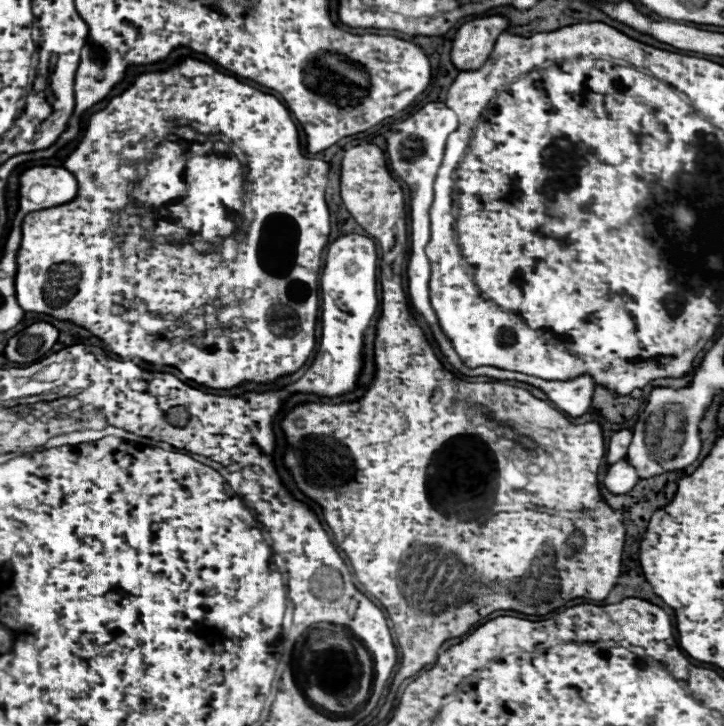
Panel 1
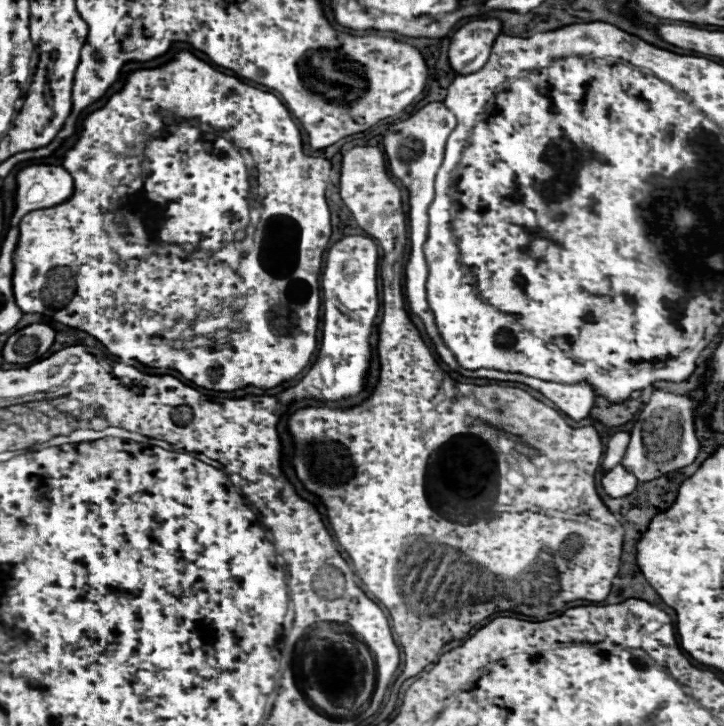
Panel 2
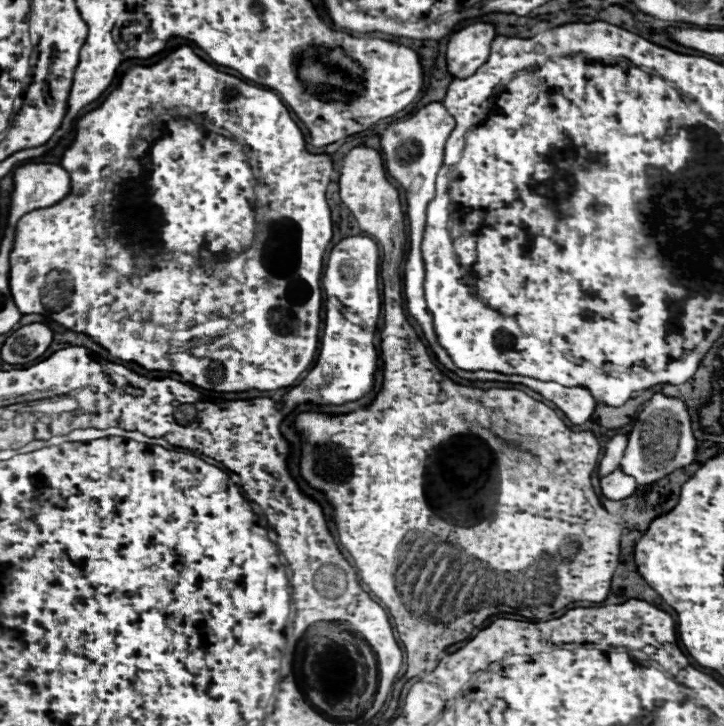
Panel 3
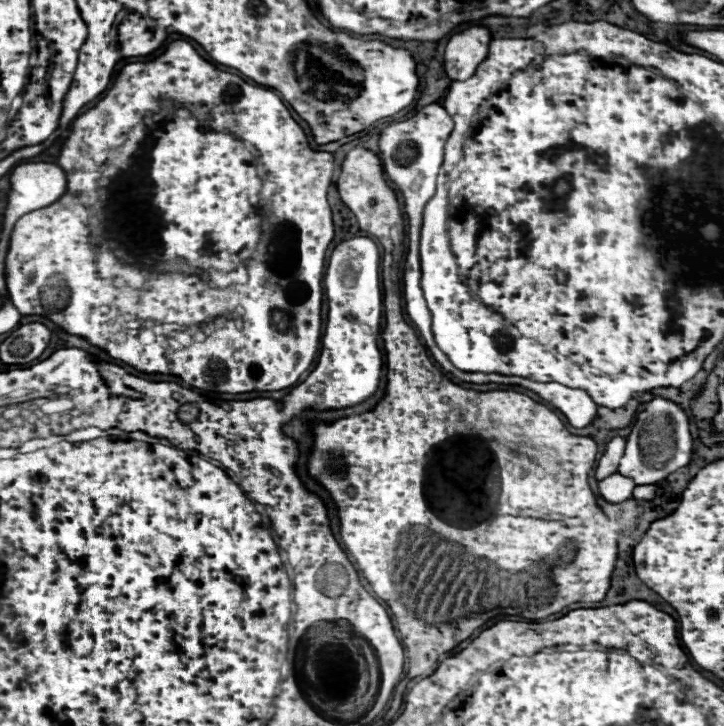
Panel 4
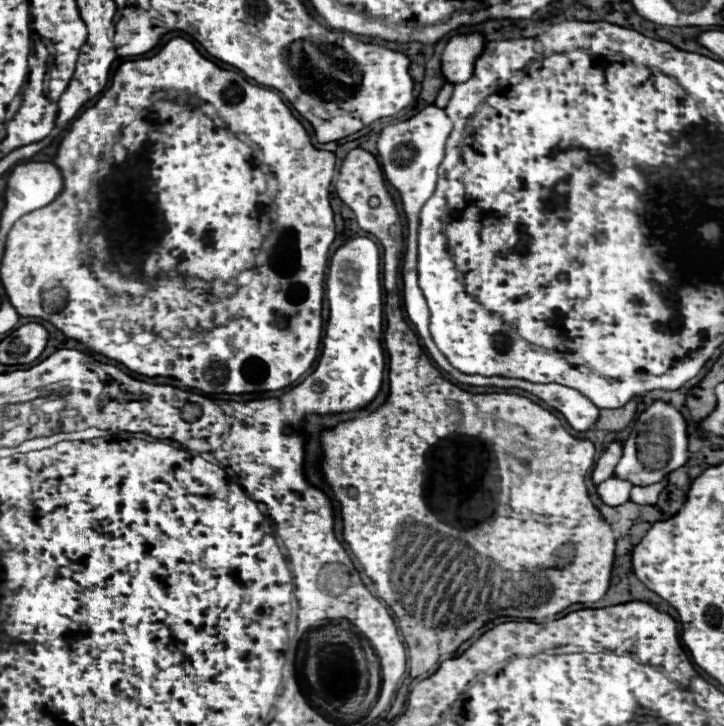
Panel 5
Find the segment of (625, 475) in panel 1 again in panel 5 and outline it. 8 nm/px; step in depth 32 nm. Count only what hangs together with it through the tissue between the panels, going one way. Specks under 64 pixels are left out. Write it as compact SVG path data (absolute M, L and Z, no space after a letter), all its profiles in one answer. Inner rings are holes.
M610 476L608 480L604 480L602 484L598 484L598 496L604 504L608 506L618 506L624 504L630 498L630 490L634 486L628 480L618 480L616 476Z

